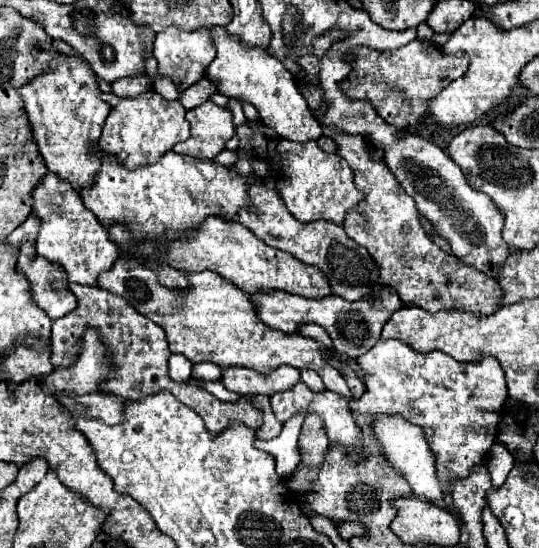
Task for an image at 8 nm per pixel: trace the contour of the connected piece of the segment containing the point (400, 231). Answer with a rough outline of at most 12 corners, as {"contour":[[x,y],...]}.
{"contour":[[362,135],[336,153],[364,193],[344,231],[406,305],[476,315],[496,279],[428,239]]}

